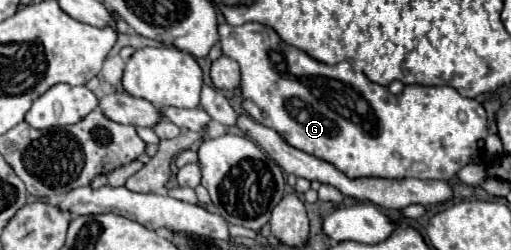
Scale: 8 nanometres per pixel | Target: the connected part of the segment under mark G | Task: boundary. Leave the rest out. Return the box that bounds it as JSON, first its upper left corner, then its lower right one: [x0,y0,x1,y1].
[219,23,487,181]

